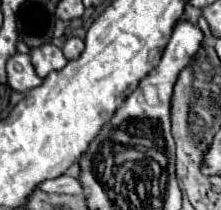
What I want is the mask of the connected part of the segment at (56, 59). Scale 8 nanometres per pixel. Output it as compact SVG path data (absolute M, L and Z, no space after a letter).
M42 44L38 48L34 48L30 52L32 56L32 64L34 64L34 70L40 78L46 78L46 74L50 74L52 70L60 70L62 66L66 66L66 58L62 54L62 50L54 44Z

